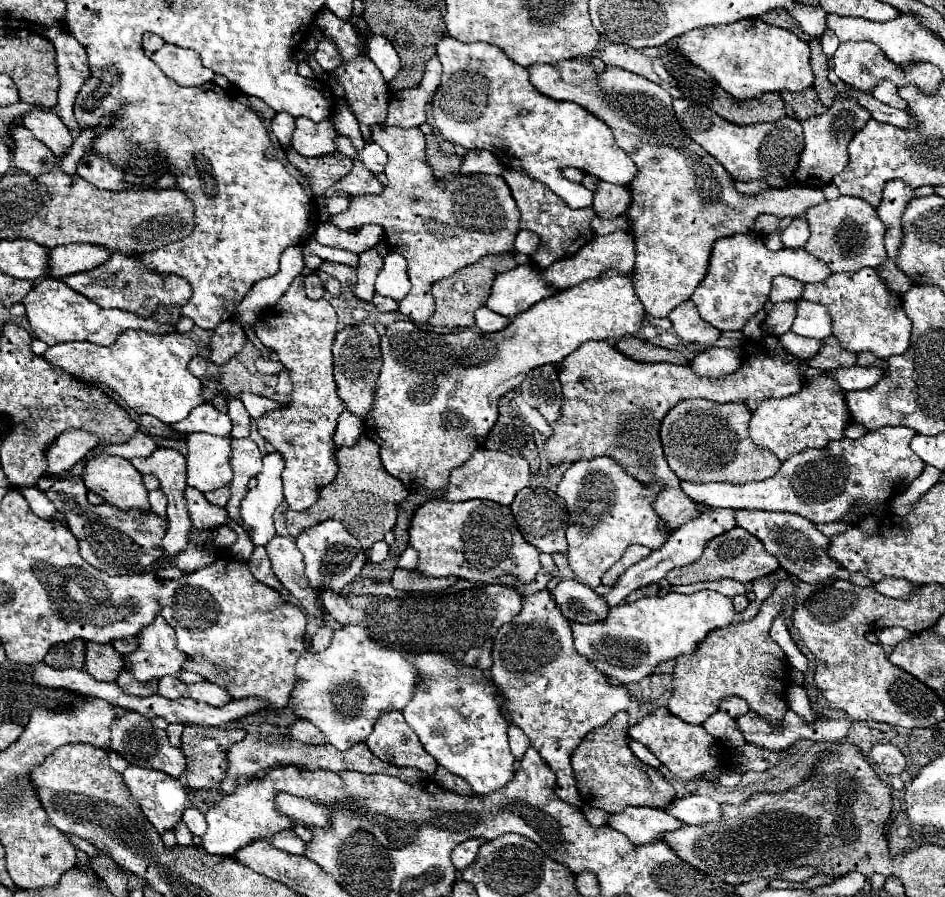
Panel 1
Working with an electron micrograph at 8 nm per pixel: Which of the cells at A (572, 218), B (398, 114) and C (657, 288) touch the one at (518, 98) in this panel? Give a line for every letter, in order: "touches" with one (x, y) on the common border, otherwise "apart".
A: touches (548, 187)
B: touches (440, 78)
C: touches (578, 105)

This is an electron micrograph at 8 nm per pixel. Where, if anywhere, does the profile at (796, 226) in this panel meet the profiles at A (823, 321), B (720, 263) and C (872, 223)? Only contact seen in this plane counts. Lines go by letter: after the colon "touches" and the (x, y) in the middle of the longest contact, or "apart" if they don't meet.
A: apart
B: touches (793, 247)
C: touches (808, 229)

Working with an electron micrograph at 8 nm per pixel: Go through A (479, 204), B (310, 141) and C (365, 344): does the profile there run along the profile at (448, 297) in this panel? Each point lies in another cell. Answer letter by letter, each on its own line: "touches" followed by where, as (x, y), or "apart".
A: touches (459, 269)
B: apart
C: apart

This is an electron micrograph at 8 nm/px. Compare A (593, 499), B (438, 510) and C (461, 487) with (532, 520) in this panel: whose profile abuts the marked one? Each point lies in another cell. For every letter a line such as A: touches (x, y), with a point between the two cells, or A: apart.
A: touches (568, 520)
B: touches (520, 531)
C: touches (516, 494)

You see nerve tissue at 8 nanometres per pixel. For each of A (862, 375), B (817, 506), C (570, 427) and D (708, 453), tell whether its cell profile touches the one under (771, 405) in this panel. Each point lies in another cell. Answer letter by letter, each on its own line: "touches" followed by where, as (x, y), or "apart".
A: touches (836, 381)
B: touches (813, 448)
C: touches (785, 396)
D: touches (757, 444)

